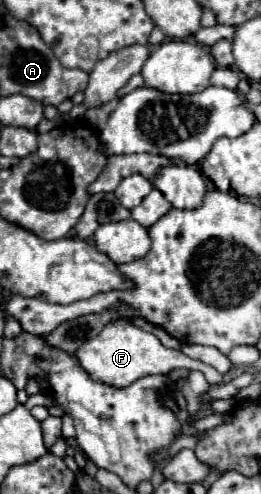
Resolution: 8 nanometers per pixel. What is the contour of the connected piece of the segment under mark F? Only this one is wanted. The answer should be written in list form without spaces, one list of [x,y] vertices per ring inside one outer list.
[[[118,319],[118,321],[108,323],[96,337],[88,339],[76,351],[76,357],[80,359],[80,365],[90,373],[92,379],[114,385],[114,387],[128,387],[140,377],[166,375],[174,369],[198,369],[204,373],[208,383],[222,383],[222,375],[214,367],[204,365],[202,361],[194,361],[178,349],[164,347],[156,335],[134,325],[130,319]]]

